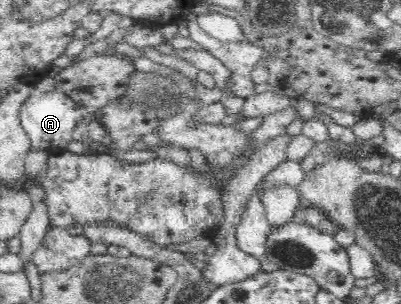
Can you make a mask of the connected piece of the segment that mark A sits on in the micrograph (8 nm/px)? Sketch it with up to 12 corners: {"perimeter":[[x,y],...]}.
{"perimeter":[[60,89],[19,109],[31,146],[65,148],[94,114]]}

